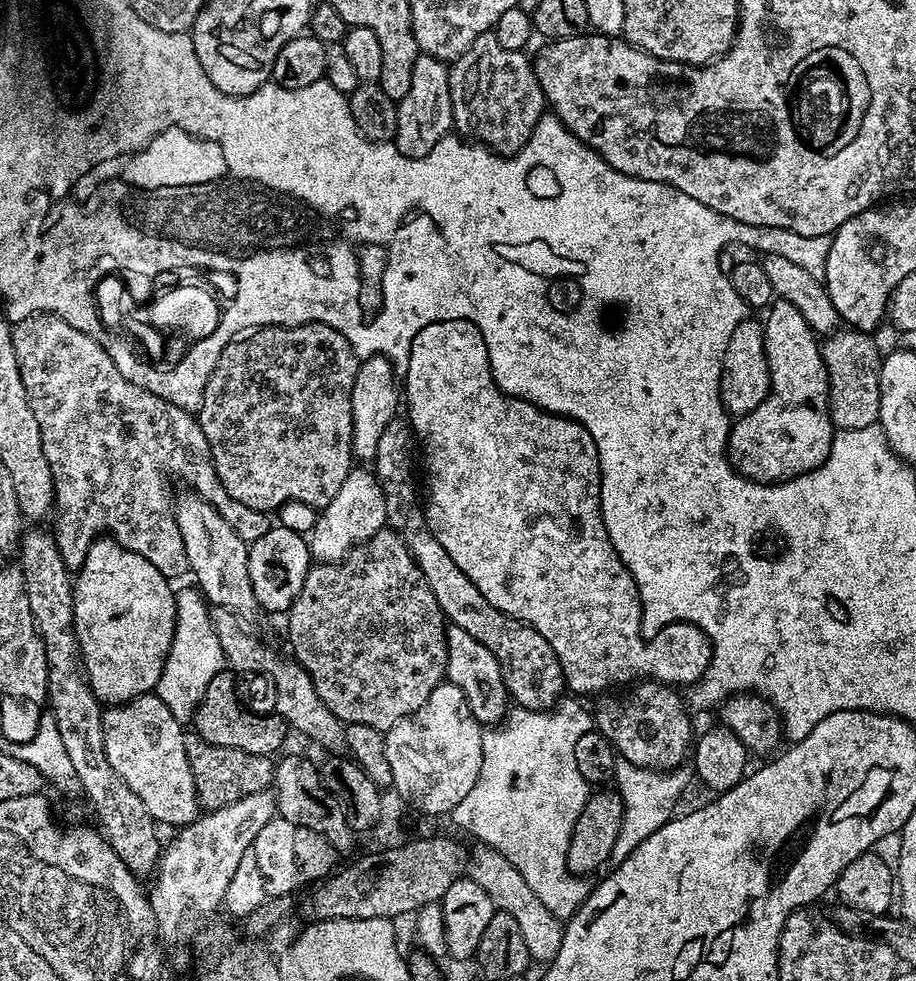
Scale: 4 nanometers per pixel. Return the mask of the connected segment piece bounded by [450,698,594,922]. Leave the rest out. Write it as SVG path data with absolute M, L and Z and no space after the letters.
M561 699L556 707L543 712L529 708L513 707L499 726L492 726L484 732L482 738L482 766L474 790L458 802L450 814L460 828L465 828L481 844L498 850L511 862L514 870L526 878L530 890L538 894L542 906L554 914L561 922L567 922L580 904L588 897L590 884L587 879L574 876L568 870L568 847L574 822L582 814L590 795L590 786L582 774L578 774L578 765L574 762L574 742L582 738L584 732L593 731L593 713L576 700Z

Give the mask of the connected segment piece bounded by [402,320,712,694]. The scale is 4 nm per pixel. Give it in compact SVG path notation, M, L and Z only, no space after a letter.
M443 320L442 322L434 322L422 330L418 330L418 334L412 343L412 354L407 369L402 376L402 396L406 401L406 408L408 404L406 419L408 423L412 425L413 433L418 437L419 447L421 449L428 448L424 452L424 464L428 467L428 496L426 492L426 503L423 505L423 510L424 517L428 520L428 525L434 534L434 538L438 538L438 542L442 542L442 550L446 550L446 554L450 554L450 558L454 558L454 566L458 566L458 570L462 570L462 574L466 574L466 578L470 578L470 582L474 582L474 586L478 586L482 598L486 598L486 602L490 602L490 606L494 606L500 612L505 612L508 616L513 616L515 620L522 620L526 624L531 624L534 630L538 630L538 634L542 634L542 638L546 638L546 642L550 642L550 646L554 650L558 662L564 668L564 683L569 689L573 688L576 692L598 692L597 694L604 694L612 690L610 688L614 687L615 684L624 684L627 680L636 682L644 677L647 677L649 681L656 681L660 684L671 686L679 686L678 684L691 686L703 677L704 671L708 669L708 663L712 657L712 643L708 640L707 634L698 626L681 623L667 624L665 628L658 630L658 634L651 643L649 643L652 644L649 648L644 645L647 644L645 637L640 635L640 619L642 618L640 595L636 589L634 578L628 573L628 568L621 562L620 555L614 550L614 546L610 542L608 531L604 525L604 519L600 513L600 467L598 466L598 450L594 446L594 438L590 438L588 431L576 420L569 420L567 416L556 416L552 412L546 412L543 408L521 400L519 396L507 396L494 382L490 358L488 357L488 348L484 345L484 335L480 333L478 326L474 326L474 322L470 322L469 320Z

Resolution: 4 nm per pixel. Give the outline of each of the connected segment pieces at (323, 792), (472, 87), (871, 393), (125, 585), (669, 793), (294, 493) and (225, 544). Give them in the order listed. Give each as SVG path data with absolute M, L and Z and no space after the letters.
M288 756L276 764L274 777L276 793L276 810L279 819L294 822L294 826L306 826L306 830L314 830L314 834L322 834L337 853L344 854L352 848L354 833L350 822L346 822L346 814L342 814L342 806L320 781L320 769L311 764L304 756Z
M495 31L487 32L486 34L478 34L478 38L474 38L474 42L470 46L470 50L466 50L466 54L462 54L457 60L451 61L448 69L448 77L450 78L450 102L452 103L452 122L455 131L459 133L463 139L477 144L484 145L485 148L496 153L498 156L515 156L517 152L522 150L522 146L534 134L534 126L538 126L540 119L546 115L546 101L544 91L536 77L536 70L531 59L527 60L527 55L524 52L515 52L514 50L505 50L498 42Z
M837 330L821 343L828 375L828 409L837 429L861 428L878 421L882 351L872 339L869 333L859 330Z
M97 538L84 559L84 565L74 576L73 592L73 628L76 631L77 644L80 647L80 658L82 661L83 674L92 688L93 694L104 706L115 706L127 704L128 701L136 699L137 696L149 695L155 689L156 683L162 678L162 670L166 666L168 651L172 646L172 639L176 630L176 592L171 588L169 577L163 576L158 566L150 566L142 554L126 550L118 541L111 538Z
M617 757L613 781L616 791L623 799L624 808L621 829L618 830L617 841L614 842L614 848L611 850L610 862L613 865L625 861L641 845L642 841L664 826L668 820L673 819L684 788L692 782L689 773L686 775L680 772L682 771L658 771Z
M298 324L295 326L269 326L257 328L252 332L253 336L237 338L226 346L226 350L220 355L218 366L212 372L212 379L208 382L208 389L204 392L204 405L198 410L200 426L206 434L206 439L213 452L213 462L217 468L218 478L222 486L237 502L250 507L251 510L267 514L275 513L288 502L306 503L317 510L324 509L338 494L342 482L350 475L354 467L352 455L352 431L354 430L354 418L352 417L352 391L354 390L354 378L360 369L358 353L350 346L350 342L338 330L334 330L325 324Z
M187 494L188 496L179 497L176 504L176 521L182 534L184 542L184 556L188 559L188 567L191 575L196 575L195 583L204 594L205 600L218 608L225 608L228 612L245 614L244 612L257 611L258 605L254 586L250 582L250 566L248 565L248 546L238 534L234 526L213 506L209 500L197 494Z

